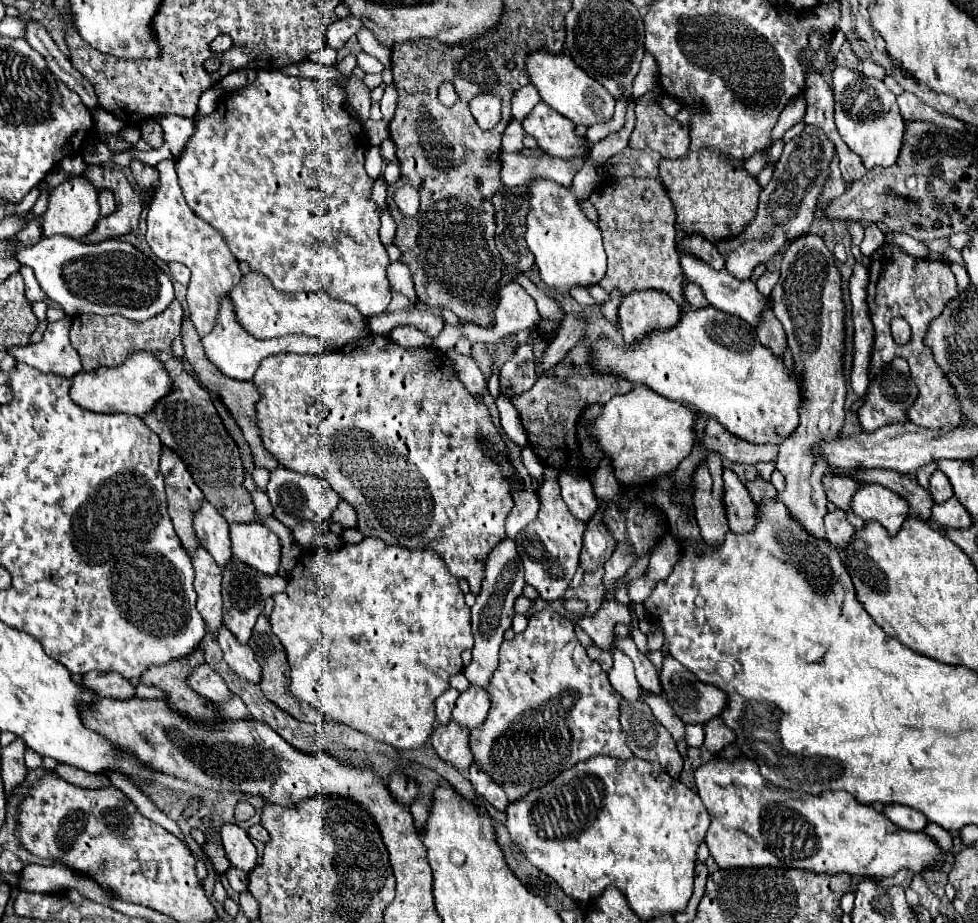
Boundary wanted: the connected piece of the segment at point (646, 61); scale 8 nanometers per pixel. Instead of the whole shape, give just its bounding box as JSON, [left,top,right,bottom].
[633,52,657,96]

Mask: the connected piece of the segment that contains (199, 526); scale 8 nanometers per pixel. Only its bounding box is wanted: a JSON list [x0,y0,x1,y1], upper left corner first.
[193,500,231,568]

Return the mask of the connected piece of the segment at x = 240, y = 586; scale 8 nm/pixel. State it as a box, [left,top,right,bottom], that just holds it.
[221,558,287,644]

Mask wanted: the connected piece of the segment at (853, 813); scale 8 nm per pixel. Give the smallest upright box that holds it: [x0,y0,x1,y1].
[695,756,943,876]

